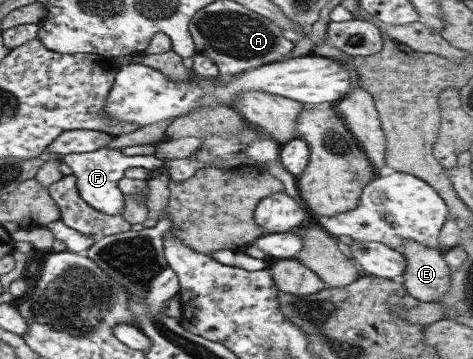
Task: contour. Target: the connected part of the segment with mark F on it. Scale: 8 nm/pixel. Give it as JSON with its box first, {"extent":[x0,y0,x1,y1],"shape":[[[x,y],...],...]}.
{"extent":[61,148,164,216],"shape":[[[101,148],[87,153],[68,153],[61,157],[63,163],[71,167],[79,196],[93,208],[109,216],[121,216],[123,212],[124,196],[118,184],[125,177],[125,170],[132,166],[144,166],[156,170],[164,164],[154,155],[125,155],[122,149]]]}

